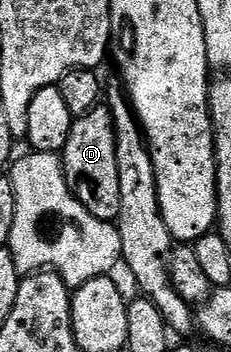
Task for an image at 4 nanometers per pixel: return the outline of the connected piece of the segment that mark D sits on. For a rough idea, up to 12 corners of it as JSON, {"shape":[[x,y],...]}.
{"shape":[[97,106],[60,155],[74,196],[96,218],[122,215],[120,132]]}

